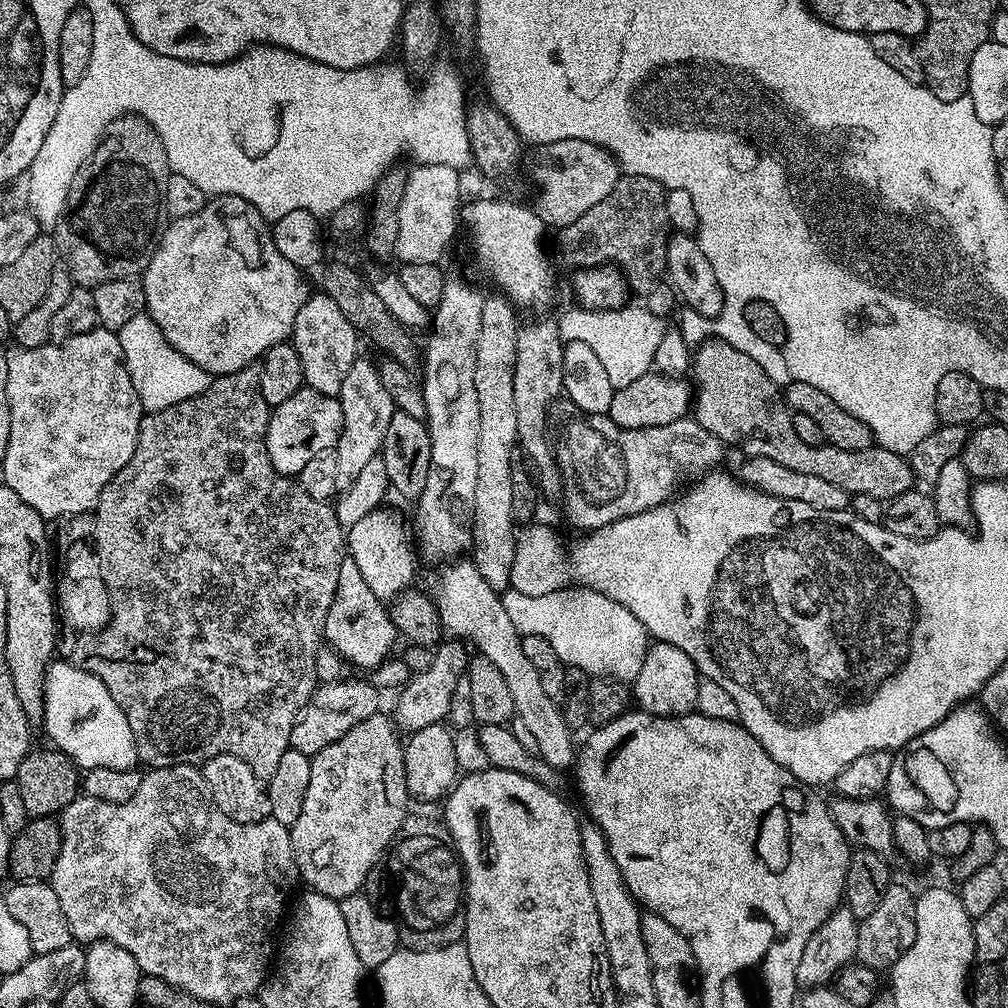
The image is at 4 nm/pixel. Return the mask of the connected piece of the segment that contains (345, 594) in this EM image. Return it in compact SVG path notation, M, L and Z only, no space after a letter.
M350 558L342 562L342 570L338 570L338 590L334 590L334 602L330 602L330 614L326 614L326 626L324 627L324 639L327 647L335 652L349 665L356 668L371 670L384 663L393 655L392 647L398 641L398 633L392 621L391 611L386 607L385 601L380 600L370 590L366 578L362 578L362 570Z

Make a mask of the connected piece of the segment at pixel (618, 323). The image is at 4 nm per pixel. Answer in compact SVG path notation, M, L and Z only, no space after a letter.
M627 306L601 316L591 316L582 312L572 312L571 315L567 315L564 311L558 316L561 340L565 344L575 340L586 342L586 346L590 346L590 350L598 354L598 362L602 362L602 366L606 369L606 378L610 378L610 386L614 390L622 386L630 386L634 378L642 378L647 372L653 371L654 350L658 350L658 342L662 342L666 331L665 321L661 317L652 314L646 306L634 307Z

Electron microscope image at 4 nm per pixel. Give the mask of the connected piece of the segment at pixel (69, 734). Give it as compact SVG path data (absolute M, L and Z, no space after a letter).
M53 659L44 676L42 727L53 740L49 741L59 751L66 753L80 770L98 766L106 766L110 770L136 768L136 743L134 734L130 734L130 722L126 722L126 714L118 702L114 702L101 680L77 664L64 660Z

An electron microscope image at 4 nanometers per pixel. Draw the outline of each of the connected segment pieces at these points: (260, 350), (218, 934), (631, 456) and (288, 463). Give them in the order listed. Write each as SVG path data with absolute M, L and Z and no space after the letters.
M217 196L209 199L202 206L202 210L198 210L198 214L190 214L190 218L172 220L169 225L169 228L167 225L163 229L160 244L150 258L148 268L142 274L142 283L146 294L148 316L154 318L158 330L164 335L166 342L174 346L174 350L178 350L178 354L190 358L190 362L194 362L196 366L202 366L202 370L206 370L213 377L225 376L234 374L234 370L242 370L247 364L256 364L264 353L269 352L276 344L285 343L291 337L294 318L298 318L298 310L302 310L310 295L308 280L304 277L307 275L301 268L294 266L294 262L286 262L286 258L278 254L278 246L274 246L269 221L265 220L262 214L258 214L258 210L254 210L250 202L237 196Z
M175 764L169 768L145 771L130 802L111 804L83 794L77 795L76 800L70 802L70 806L66 806L60 813L58 823L62 834L62 848L58 850L58 862L54 862L50 883L54 894L58 894L62 914L66 914L73 941L114 942L114 946L122 946L122 950L130 950L130 954L134 954L134 962L138 962L143 975L162 978L162 982L170 982L172 988L180 988L186 994L194 994L194 998L206 1001L209 1006L235 1006L240 1000L255 997L259 993L274 960L272 935L276 932L276 923L279 922L280 915L281 920L285 915L286 905L289 903L288 895L291 894L292 887L298 884L296 859L292 853L292 833L288 826L271 818L253 824L239 824L226 818L226 814L222 814L222 810L218 810L218 806L214 806L210 798L203 771L190 764Z
M572 414L568 421L564 424L564 433L560 436L560 444L555 445L554 455L556 457L556 463L560 466L560 476L564 480L564 491L562 493L562 501L564 500L564 512L568 515L568 520L576 528L584 528L580 530L591 530L594 528L601 528L606 526L610 522L615 520L621 520L627 516L633 516L639 512L645 512L650 510L654 506L659 504L665 504L668 500L673 499L677 495L680 480L691 481L693 478L699 478L709 470L715 469L716 464L723 458L724 452L726 453L726 446L719 440L714 434L710 434L710 430L706 430L701 426L695 418L685 418L678 422L670 422L666 426L650 426L649 428L639 428L638 430L630 430L629 428L623 428L613 422L612 419L606 414L600 414L600 416L580 416L584 414Z
M307 386L300 388L298 394L275 405L268 417L266 450L270 454L274 470L278 470L284 476L299 477L306 462L318 458L318 454L335 449L343 425L344 415L337 397L318 394L318 390Z

